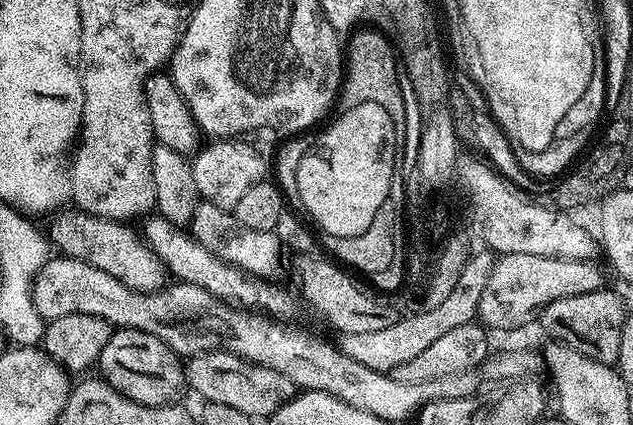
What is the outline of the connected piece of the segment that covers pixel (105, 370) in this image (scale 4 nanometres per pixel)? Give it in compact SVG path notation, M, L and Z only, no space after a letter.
M116 329L107 346L103 346L100 368L100 379L108 382L115 390L119 390L119 394L143 406L172 404L178 399L177 395L187 388L182 357L172 352L159 338L143 330Z

